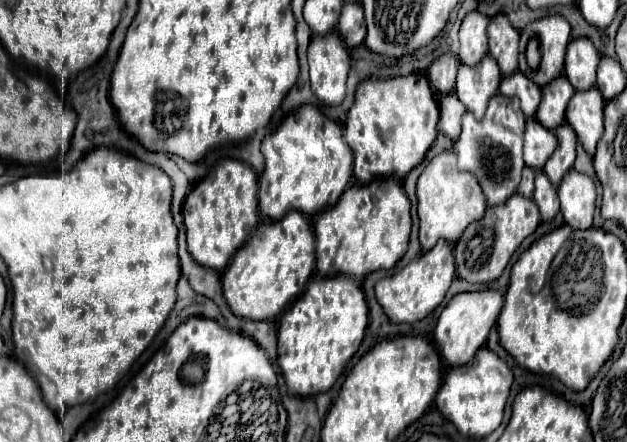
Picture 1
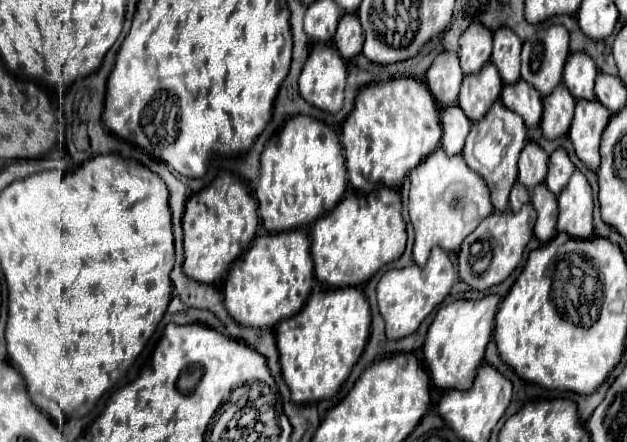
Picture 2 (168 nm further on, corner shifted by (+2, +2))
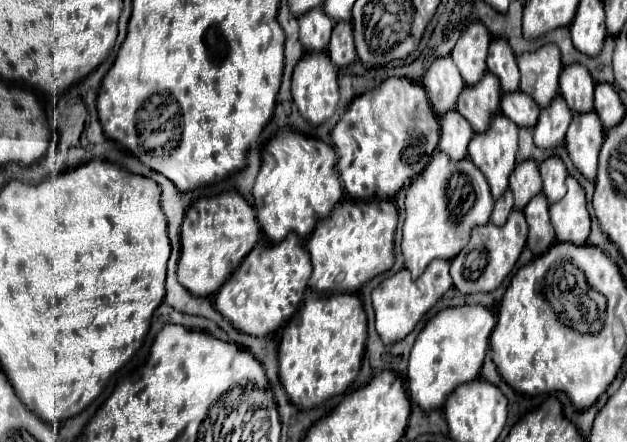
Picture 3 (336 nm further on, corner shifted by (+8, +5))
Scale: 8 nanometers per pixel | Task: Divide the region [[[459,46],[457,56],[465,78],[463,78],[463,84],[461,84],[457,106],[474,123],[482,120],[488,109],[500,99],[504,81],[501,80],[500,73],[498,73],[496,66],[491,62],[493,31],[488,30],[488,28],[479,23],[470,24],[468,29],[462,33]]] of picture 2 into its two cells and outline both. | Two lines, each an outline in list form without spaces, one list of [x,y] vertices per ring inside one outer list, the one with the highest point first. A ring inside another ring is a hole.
[[[473,23],[462,33],[457,56],[464,75],[477,75],[481,68],[491,62],[493,31],[479,23]]]
[[[487,62],[477,75],[465,75],[457,106],[472,123],[478,122],[500,99],[503,87],[504,81],[501,80],[496,66],[492,62]]]

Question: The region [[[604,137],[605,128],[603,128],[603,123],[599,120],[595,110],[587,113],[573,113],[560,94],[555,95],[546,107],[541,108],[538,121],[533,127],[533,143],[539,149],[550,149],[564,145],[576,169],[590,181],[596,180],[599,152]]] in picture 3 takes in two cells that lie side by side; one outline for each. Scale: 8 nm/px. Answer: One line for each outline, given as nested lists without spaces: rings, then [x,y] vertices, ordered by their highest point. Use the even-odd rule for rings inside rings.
[[[560,94],[553,97],[550,104],[541,108],[538,121],[533,127],[533,143],[539,149],[550,149],[565,144],[567,129],[573,111]]]
[[[595,110],[573,113],[565,136],[565,148],[579,173],[590,181],[596,180],[600,148],[605,128]]]

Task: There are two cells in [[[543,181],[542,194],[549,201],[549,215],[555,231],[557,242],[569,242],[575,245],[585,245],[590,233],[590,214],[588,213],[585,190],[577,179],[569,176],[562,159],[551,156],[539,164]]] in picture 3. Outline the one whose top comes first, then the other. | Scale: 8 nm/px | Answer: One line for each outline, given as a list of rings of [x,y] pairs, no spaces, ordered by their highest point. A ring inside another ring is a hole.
[[[551,156],[539,164],[543,181],[542,194],[547,197],[549,204],[559,201],[566,194],[565,179],[569,177],[567,167],[562,159]]]
[[[565,179],[567,188],[562,199],[549,204],[549,215],[557,242],[585,245],[590,233],[590,214],[588,213],[585,190],[577,179]]]

